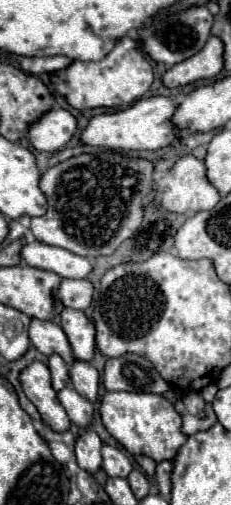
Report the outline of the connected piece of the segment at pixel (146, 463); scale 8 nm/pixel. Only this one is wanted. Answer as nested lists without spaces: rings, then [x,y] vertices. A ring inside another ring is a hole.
[[[135,456],[135,460],[137,460],[137,464],[145,470],[145,474],[149,474],[149,480],[151,480],[151,484],[155,482],[155,462],[151,460],[151,458],[147,458],[147,456]]]

